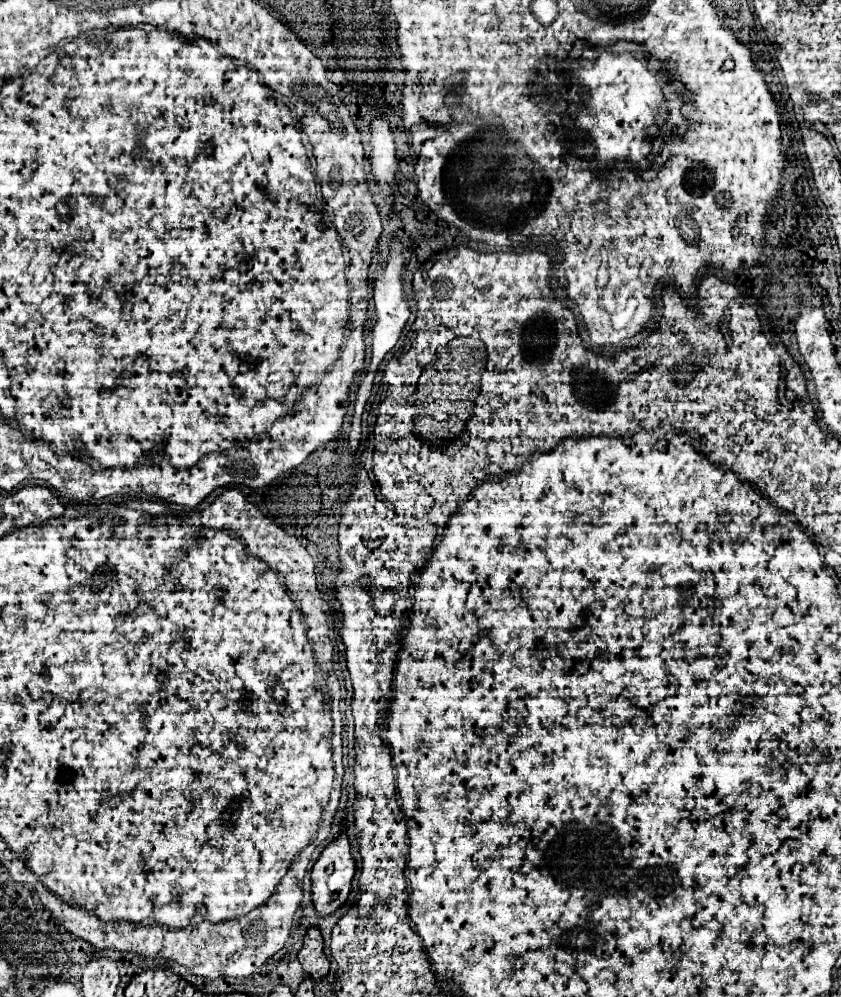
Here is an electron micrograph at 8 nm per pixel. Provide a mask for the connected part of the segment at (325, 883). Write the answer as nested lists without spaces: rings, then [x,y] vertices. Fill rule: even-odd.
[[[342,830],[320,854],[312,868],[312,902],[320,914],[332,914],[350,892],[356,862],[350,854],[346,830]]]

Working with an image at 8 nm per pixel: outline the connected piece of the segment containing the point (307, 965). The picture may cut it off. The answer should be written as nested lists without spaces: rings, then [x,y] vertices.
[[[312,926],[306,930],[304,946],[298,952],[298,960],[304,972],[314,980],[324,978],[328,974],[328,958],[324,956],[324,944],[322,944],[322,934],[318,926]]]

